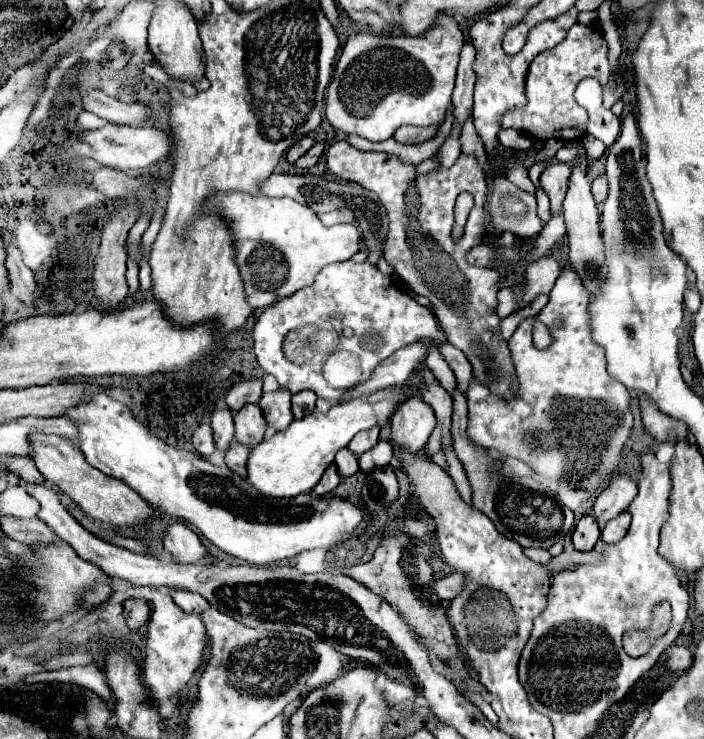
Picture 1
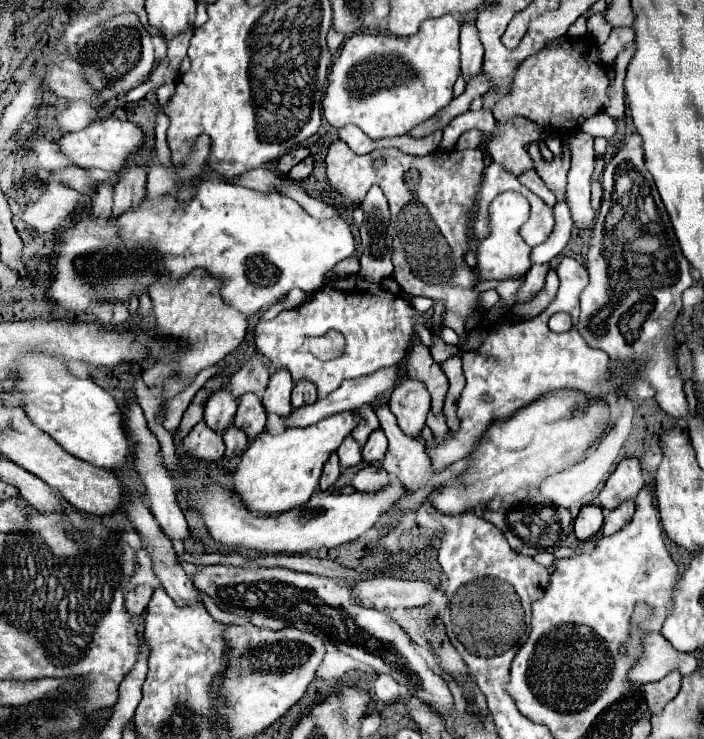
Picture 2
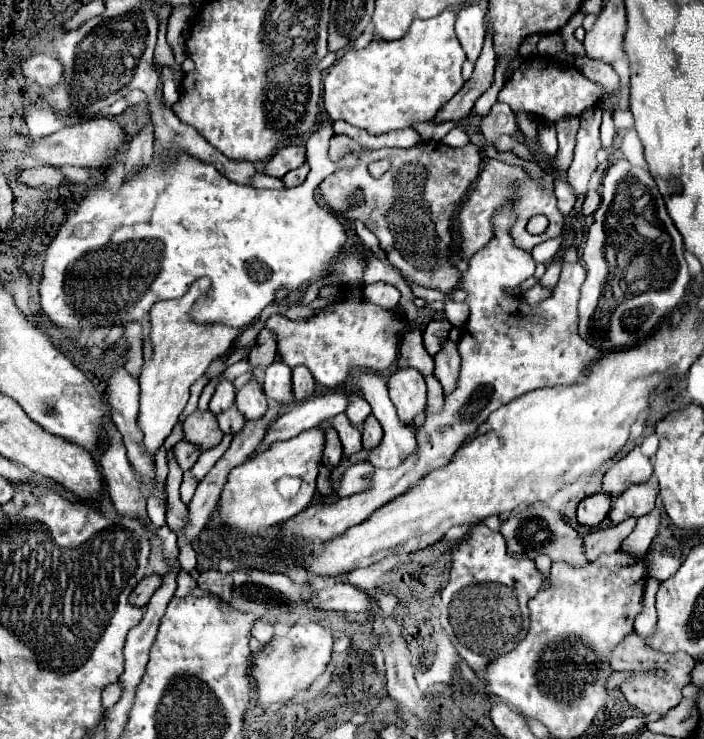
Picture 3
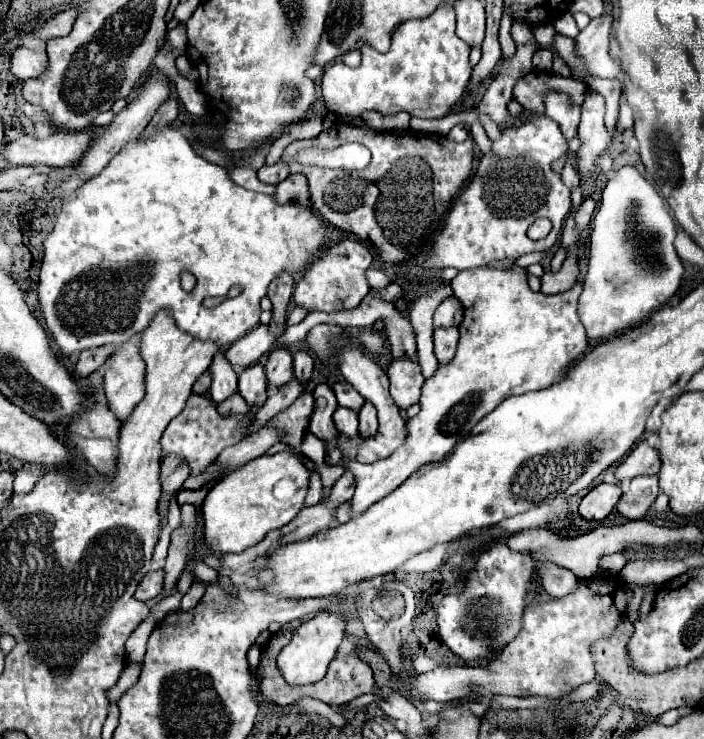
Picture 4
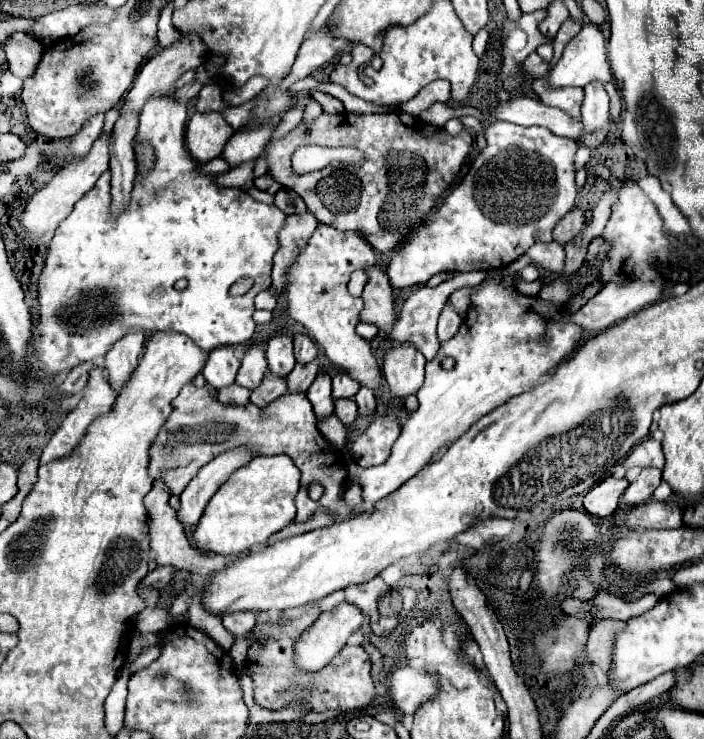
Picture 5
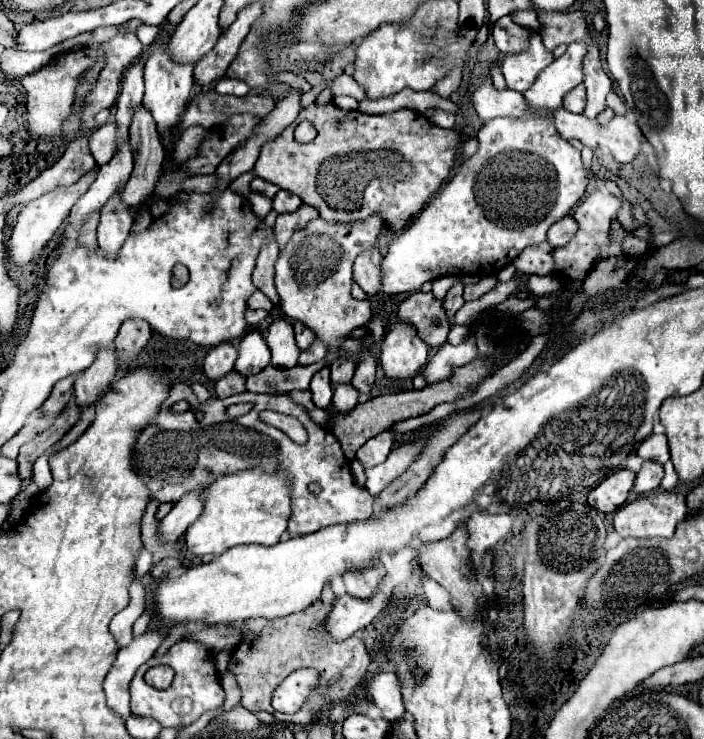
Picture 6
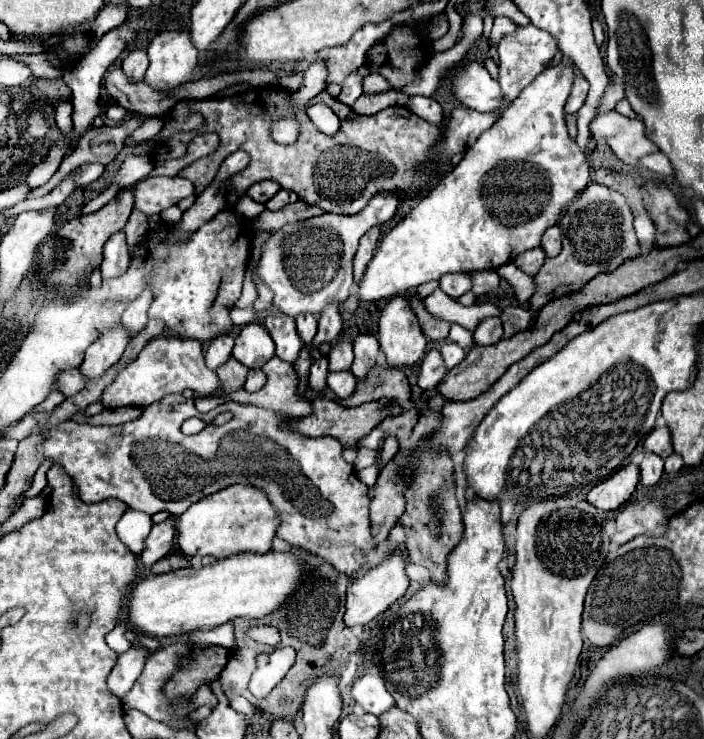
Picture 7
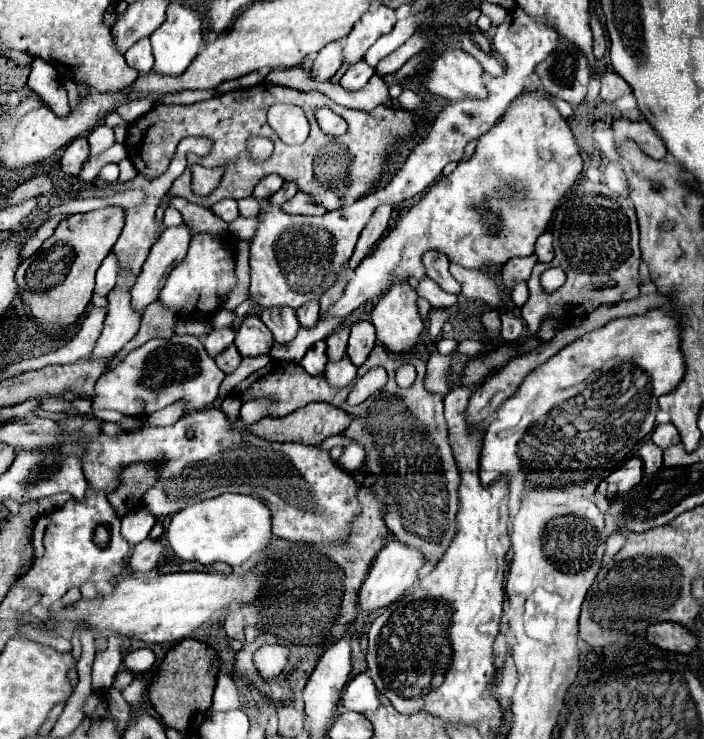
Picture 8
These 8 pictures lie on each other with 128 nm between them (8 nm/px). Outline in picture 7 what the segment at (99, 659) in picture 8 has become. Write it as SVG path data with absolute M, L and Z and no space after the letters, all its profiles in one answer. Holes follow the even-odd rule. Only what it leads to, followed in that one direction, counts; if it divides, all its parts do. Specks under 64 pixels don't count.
M120 622L120 624L116 624L116 628L106 636L106 642L115 650L116 654L122 654L122 652L126 652L126 650L130 648L130 642L126 640L124 632L126 632L126 624Z

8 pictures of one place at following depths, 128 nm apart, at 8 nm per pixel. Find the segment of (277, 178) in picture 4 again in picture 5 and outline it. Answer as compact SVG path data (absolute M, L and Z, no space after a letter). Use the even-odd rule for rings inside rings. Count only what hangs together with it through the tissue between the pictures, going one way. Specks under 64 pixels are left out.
M268 174L266 176L260 176L260 178L254 178L254 186L258 188L258 190L264 190L264 192L268 192L268 194L276 194L282 186L274 180L274 178L270 178Z

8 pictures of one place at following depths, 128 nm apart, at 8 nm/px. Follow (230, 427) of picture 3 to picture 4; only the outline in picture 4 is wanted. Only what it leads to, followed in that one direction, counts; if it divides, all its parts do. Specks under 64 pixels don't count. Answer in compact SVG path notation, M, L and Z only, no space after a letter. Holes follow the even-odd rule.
M234 392L228 400L218 404L218 412L224 414L224 416L226 414L248 414L250 412L250 404L246 400L242 400L238 392Z

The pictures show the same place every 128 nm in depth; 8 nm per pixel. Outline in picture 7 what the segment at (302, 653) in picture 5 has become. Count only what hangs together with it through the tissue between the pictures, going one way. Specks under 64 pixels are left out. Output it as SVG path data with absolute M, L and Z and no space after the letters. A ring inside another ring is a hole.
M400 552L390 554L382 564L370 568L362 578L352 580L352 584L348 586L348 594L346 594L346 614L344 614L344 622L352 628L356 624L364 626L368 624L374 616L382 614L390 604L394 604L398 598L402 598L408 590L408 576L406 576L406 558Z

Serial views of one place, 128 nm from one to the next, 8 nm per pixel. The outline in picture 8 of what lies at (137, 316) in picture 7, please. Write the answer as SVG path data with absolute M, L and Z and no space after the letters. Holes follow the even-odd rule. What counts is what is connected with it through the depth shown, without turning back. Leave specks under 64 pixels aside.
M186 224L166 228L160 240L152 246L144 268L132 288L132 306L144 310L150 302L158 300L158 294L170 274L170 270L186 256L190 244L190 232Z

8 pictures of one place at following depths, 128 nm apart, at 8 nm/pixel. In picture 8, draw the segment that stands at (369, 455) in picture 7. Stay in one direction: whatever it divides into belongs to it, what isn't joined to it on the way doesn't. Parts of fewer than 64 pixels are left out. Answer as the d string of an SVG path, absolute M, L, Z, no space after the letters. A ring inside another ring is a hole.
M358 444L344 446L344 452L338 458L338 462L340 462L340 468L344 468L346 472L354 472L354 470L362 468L362 464L364 464L364 448L358 446Z

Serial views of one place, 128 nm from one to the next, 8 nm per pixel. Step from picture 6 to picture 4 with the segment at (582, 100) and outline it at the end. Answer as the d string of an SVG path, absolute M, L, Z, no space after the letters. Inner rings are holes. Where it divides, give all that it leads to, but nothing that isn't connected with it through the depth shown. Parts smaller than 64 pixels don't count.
M565 12L563 16L553 20L552 24L557 34L565 35L571 38L575 38L580 30L570 12ZM546 92L546 116L556 120L560 124L562 134L566 140L576 136L578 122L580 122L580 106L574 106L570 96L564 96L564 92Z

